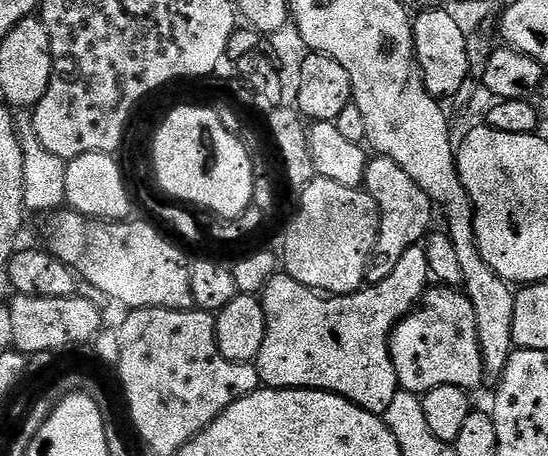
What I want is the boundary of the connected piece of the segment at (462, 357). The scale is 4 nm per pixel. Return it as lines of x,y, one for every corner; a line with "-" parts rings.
448,286
430,287
425,295
422,296
421,303
418,304
409,315
403,317
400,322
397,323
396,328
393,329
389,341
389,353
393,356
393,365
395,366
398,385
407,392
424,394
431,390
435,390
435,386
459,386
466,390
474,390
473,388
482,387
485,379
485,375
483,374
483,354
481,353
481,347
479,346
479,330
475,326
475,306
471,306
471,302
464,291
456,288
450,288

